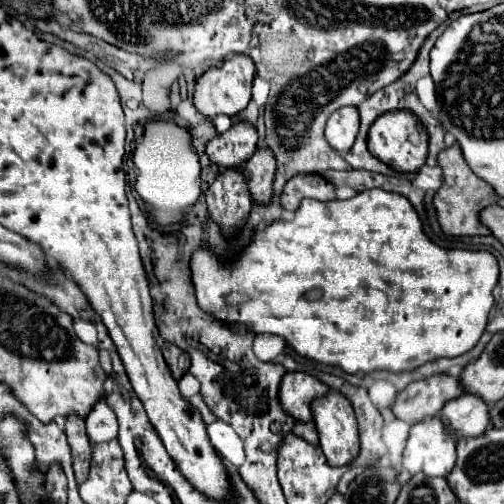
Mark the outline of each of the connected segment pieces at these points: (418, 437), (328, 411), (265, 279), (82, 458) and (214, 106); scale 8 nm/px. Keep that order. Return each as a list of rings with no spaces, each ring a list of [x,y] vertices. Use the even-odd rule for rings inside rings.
[[[439,417],[419,421],[411,427],[403,451],[403,467],[411,475],[421,471],[429,477],[447,477],[455,467],[455,443],[457,437],[445,431]]]
[[[329,389],[323,397],[319,397],[311,403],[311,413],[313,413],[313,421],[317,425],[319,445],[325,453],[329,465],[339,467],[339,465],[351,463],[359,451],[359,431],[357,431],[357,419],[355,419],[349,399],[343,393],[339,393],[337,389]]]
[[[369,189],[363,191],[351,199],[345,201],[315,201],[315,199],[303,199],[301,207],[295,211],[293,221],[275,221],[271,223],[265,231],[255,231],[253,241],[249,247],[243,251],[243,255],[235,263],[221,263],[219,259],[213,257],[213,253],[203,247],[195,251],[191,259],[191,273],[193,273],[193,285],[197,291],[197,301],[199,307],[223,321],[229,323],[241,323],[253,333],[273,333],[285,337],[287,345],[293,347],[301,357],[325,363],[325,365],[335,365],[341,367],[345,373],[359,373],[367,375],[375,369],[385,369],[385,371],[413,371],[415,367],[421,367],[423,363],[441,359],[441,357],[459,357],[475,347],[479,337],[483,335],[489,319],[489,311],[495,303],[493,299],[493,289],[499,281],[499,265],[495,255],[489,251],[471,251],[471,249],[443,249],[435,245],[423,231],[423,223],[415,211],[415,207],[409,203],[407,197],[383,189]],[[239,293],[245,295],[247,301],[233,305],[229,303],[229,295]]]
[[[69,415],[65,419],[65,433],[73,451],[73,469],[77,483],[83,483],[91,467],[91,443],[85,431],[85,419],[79,415]]]
[[[237,55],[235,59],[225,61],[221,69],[207,69],[197,79],[197,89],[193,97],[197,111],[207,119],[213,119],[217,115],[227,115],[227,117],[239,115],[251,101],[251,85],[255,75],[257,75],[255,63],[245,55]]]

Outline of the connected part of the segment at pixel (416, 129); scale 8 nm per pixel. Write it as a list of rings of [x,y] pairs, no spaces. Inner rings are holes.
[[[387,111],[375,119],[375,123],[369,129],[367,137],[369,151],[381,159],[383,163],[391,165],[399,173],[415,173],[419,167],[425,165],[427,153],[429,153],[429,135],[419,117],[411,111]]]

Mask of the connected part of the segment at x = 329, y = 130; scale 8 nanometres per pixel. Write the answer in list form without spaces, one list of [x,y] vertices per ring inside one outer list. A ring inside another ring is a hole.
[[[341,107],[329,117],[325,127],[325,137],[335,151],[345,155],[353,147],[357,131],[359,131],[357,107]]]

